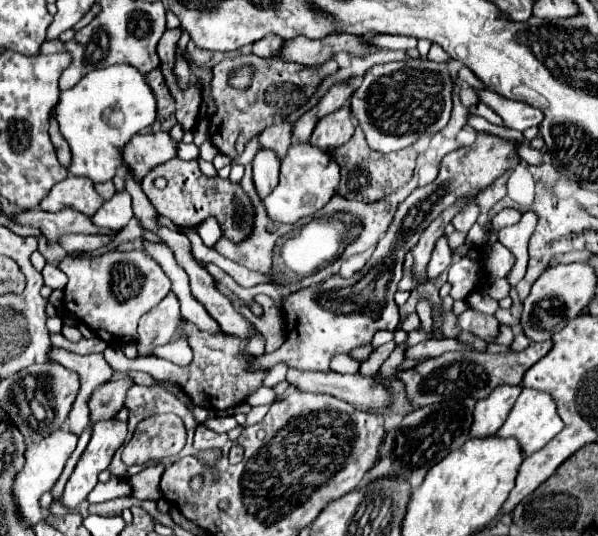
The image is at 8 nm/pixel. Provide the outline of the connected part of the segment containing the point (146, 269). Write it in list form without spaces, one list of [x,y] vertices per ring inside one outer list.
[[[141,250],[133,252],[105,252],[97,258],[71,258],[65,256],[59,268],[67,274],[69,282],[65,286],[63,306],[67,312],[75,314],[83,320],[89,328],[97,332],[109,346],[123,346],[135,344],[137,336],[137,322],[139,318],[155,308],[165,294],[171,290],[171,280],[165,276],[161,266]]]

